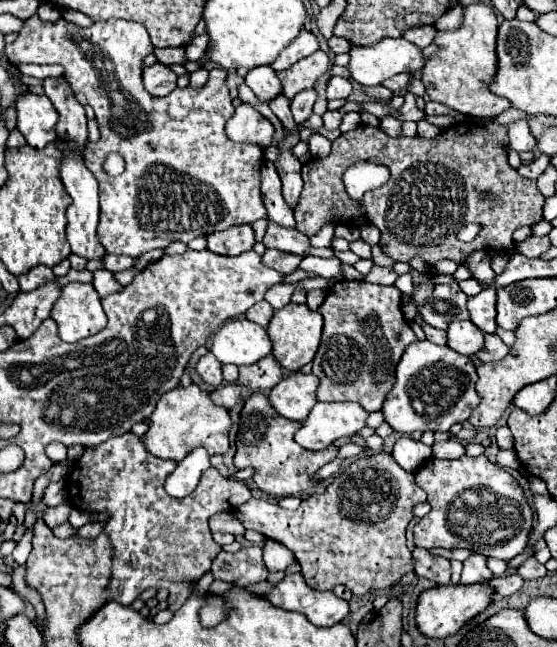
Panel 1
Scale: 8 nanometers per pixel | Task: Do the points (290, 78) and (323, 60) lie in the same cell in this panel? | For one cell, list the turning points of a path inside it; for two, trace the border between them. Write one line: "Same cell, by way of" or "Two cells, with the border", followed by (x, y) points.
Same cell, by way of (314, 69)

